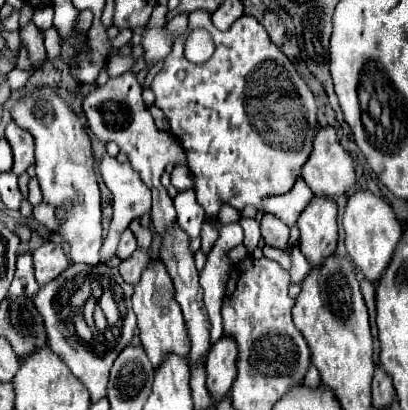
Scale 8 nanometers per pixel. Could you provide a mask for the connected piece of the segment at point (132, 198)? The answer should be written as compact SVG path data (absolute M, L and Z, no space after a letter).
M103 152L101 158L97 158L97 166L99 172L103 176L103 182L107 184L107 188L113 192L113 220L111 220L111 228L109 234L105 238L103 244L103 252L101 252L101 262L105 262L107 258L113 258L113 248L115 248L115 240L121 236L121 232L129 226L129 222L133 218L141 218L145 212L151 210L151 190L143 184L143 180L139 178L137 170L133 170L133 166L129 162L119 162L115 156L111 156L109 152Z

